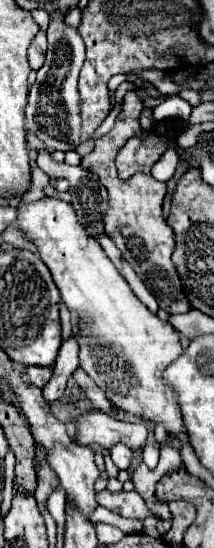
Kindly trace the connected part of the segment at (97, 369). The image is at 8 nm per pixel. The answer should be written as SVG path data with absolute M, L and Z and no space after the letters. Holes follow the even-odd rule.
M53 197L21 203L17 207L17 227L25 233L25 239L39 249L71 313L81 369L85 369L119 409L153 423L163 423L171 435L183 431L177 391L163 381L163 371L183 355L179 333L173 325L143 307L97 239L87 235L85 227L77 221L71 203ZM95 355L115 355L115 359L113 363L103 363L103 359L95 359Z

